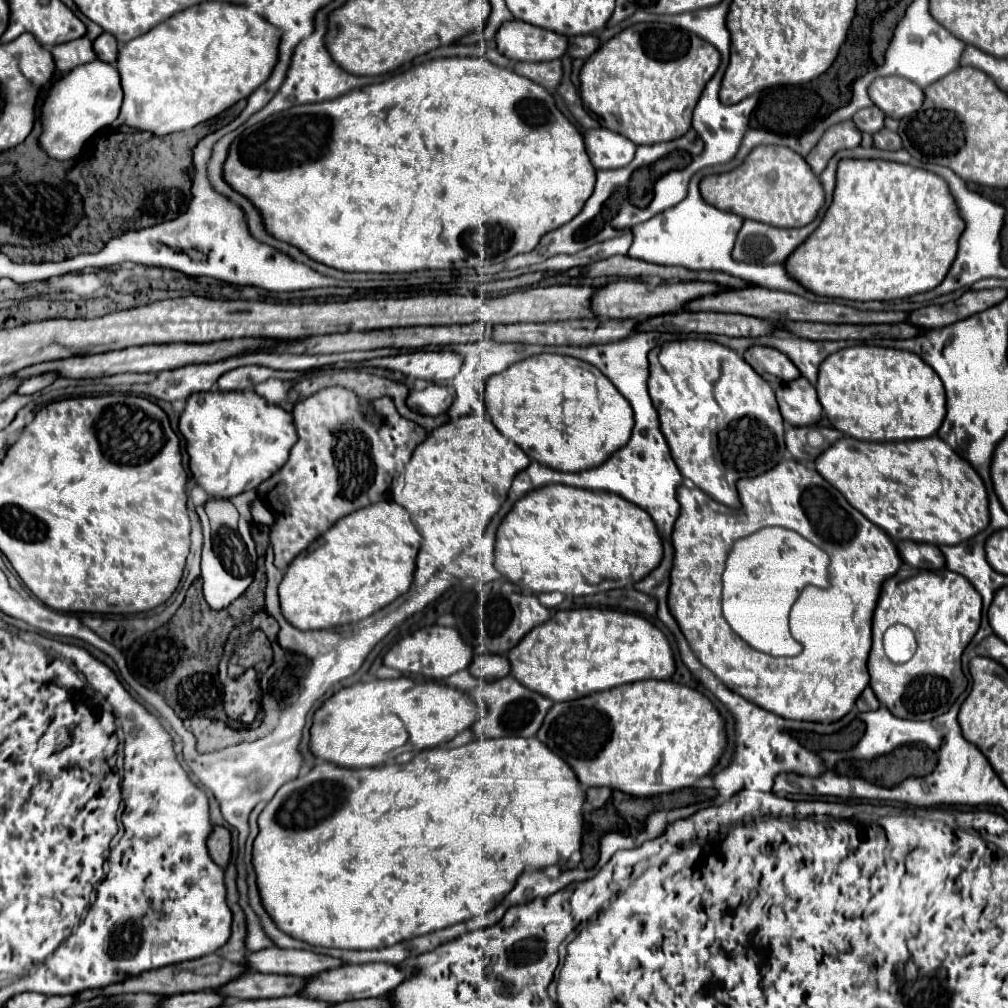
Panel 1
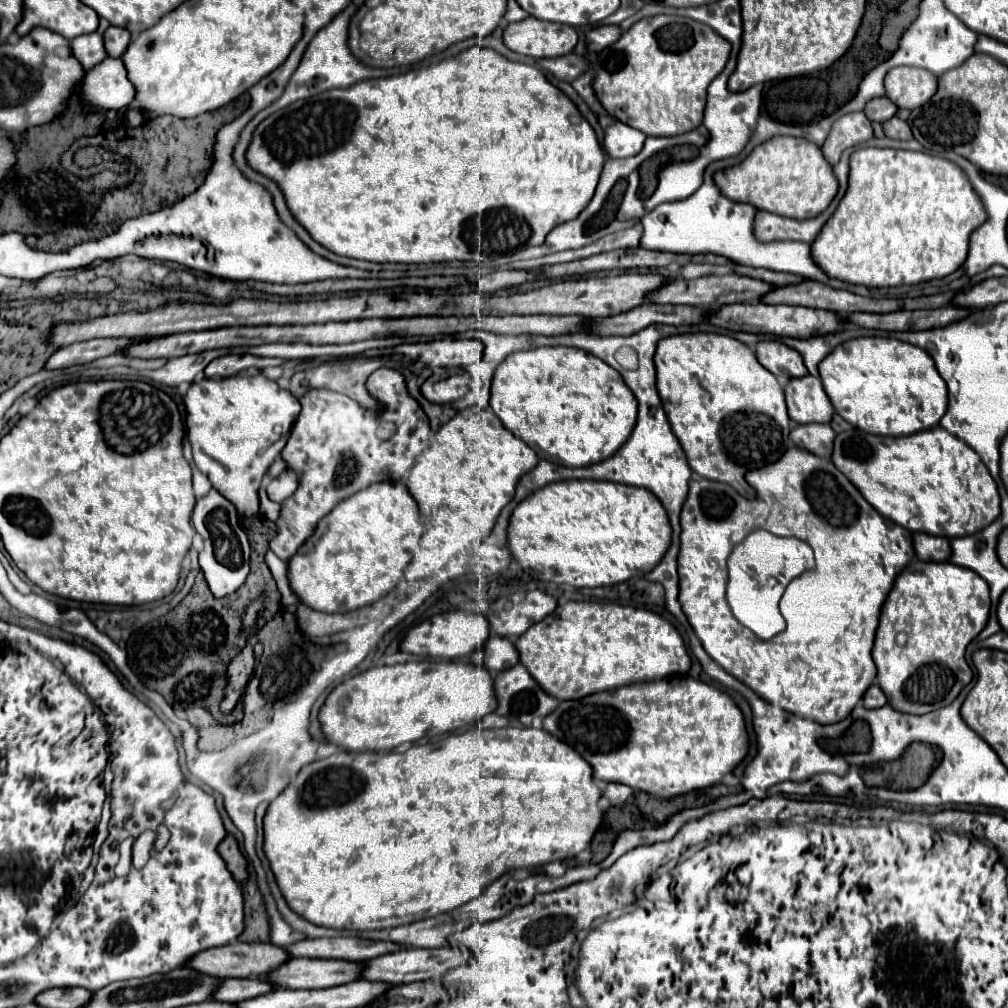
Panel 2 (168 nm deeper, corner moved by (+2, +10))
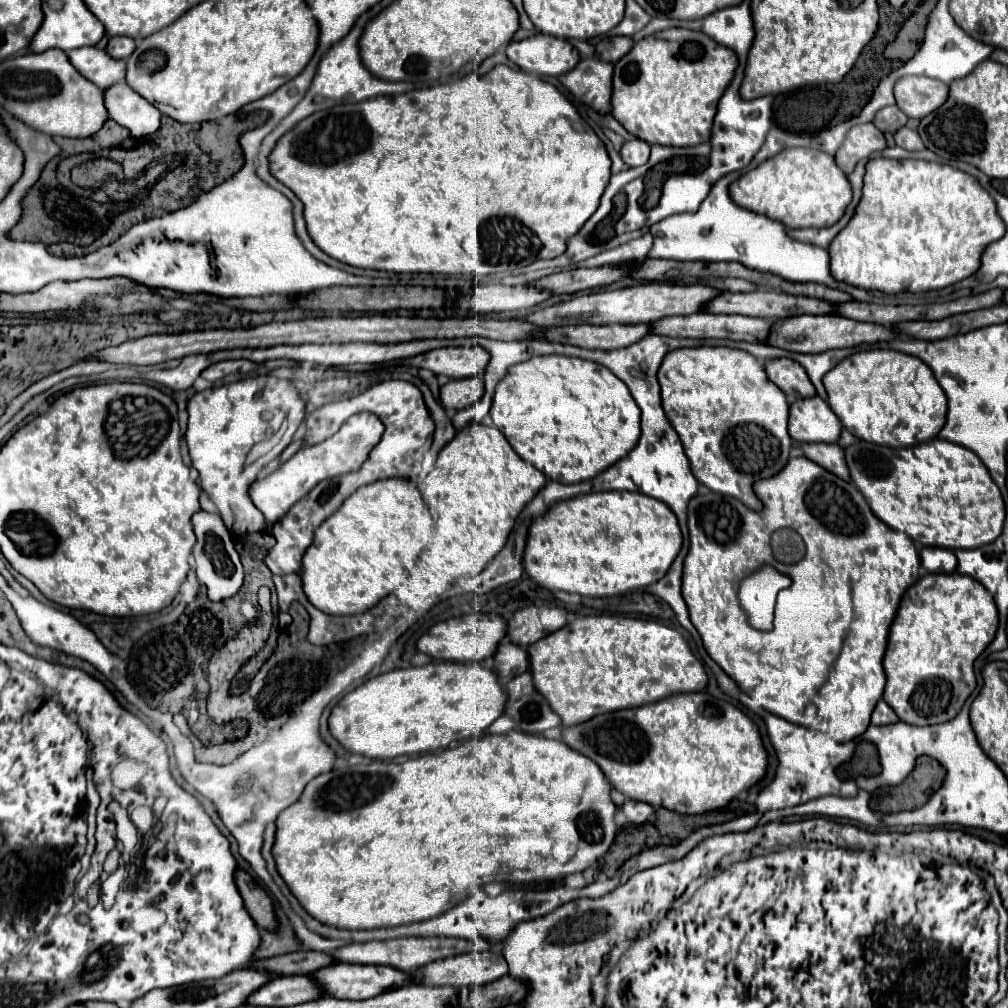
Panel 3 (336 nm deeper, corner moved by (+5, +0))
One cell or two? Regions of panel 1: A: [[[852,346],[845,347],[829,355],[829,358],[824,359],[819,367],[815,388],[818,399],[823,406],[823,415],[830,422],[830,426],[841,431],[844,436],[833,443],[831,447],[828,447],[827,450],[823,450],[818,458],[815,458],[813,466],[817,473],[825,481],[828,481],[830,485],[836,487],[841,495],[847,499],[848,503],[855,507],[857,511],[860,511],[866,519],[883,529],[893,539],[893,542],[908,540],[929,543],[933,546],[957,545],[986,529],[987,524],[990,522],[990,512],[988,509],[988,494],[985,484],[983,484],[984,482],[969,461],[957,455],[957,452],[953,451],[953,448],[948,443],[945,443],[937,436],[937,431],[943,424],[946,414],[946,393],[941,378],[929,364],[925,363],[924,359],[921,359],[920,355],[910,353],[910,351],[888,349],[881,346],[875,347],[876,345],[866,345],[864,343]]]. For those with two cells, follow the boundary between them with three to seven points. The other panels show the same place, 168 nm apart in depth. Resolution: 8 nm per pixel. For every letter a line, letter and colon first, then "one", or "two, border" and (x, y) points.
A: two, border (936, 434), (924, 438), (884, 441), (861, 440), (852, 436), (844, 436)

